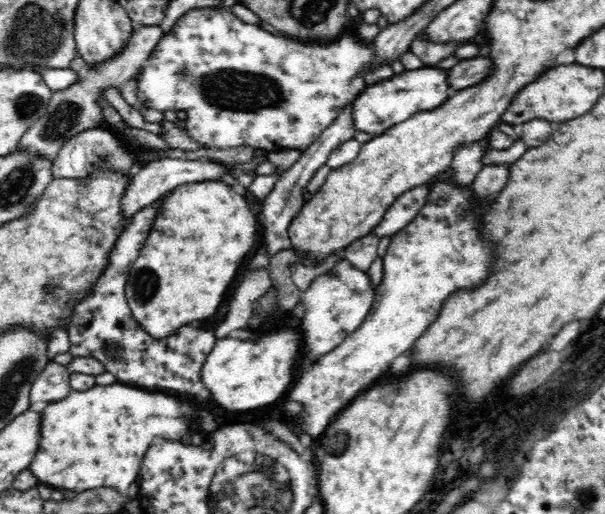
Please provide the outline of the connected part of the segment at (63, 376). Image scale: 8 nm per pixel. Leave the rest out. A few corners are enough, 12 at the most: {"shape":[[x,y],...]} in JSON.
{"shape":[[51,361],[30,390],[30,404],[71,392],[67,366]]}

